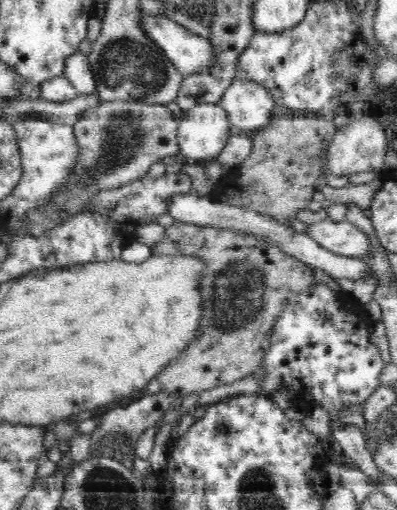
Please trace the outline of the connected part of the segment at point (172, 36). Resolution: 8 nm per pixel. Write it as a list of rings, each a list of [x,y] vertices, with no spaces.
[[[166,16],[141,17],[144,33],[165,53],[174,66],[185,75],[210,70],[217,58],[215,47],[202,36],[172,22]]]

